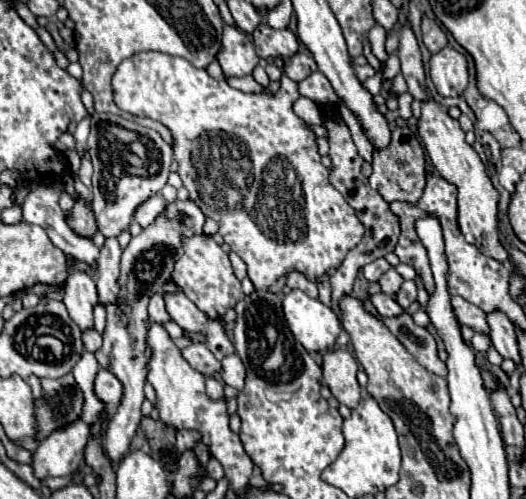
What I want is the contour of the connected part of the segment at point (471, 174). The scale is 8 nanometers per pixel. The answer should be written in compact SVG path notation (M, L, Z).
M429 97L427 101L421 101L421 119L419 119L419 139L429 153L435 169L441 177L445 177L449 183L457 185L457 201L459 201L459 227L463 237L473 243L481 253L487 257L493 257L497 261L507 261L507 251L499 243L499 229L497 229L497 203L499 193L495 191L491 179L487 177L485 165L481 163L479 155L471 145L465 141L465 131L461 129L459 121L453 119L439 103Z

